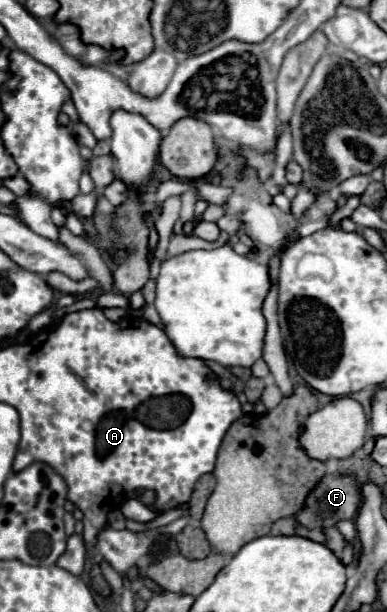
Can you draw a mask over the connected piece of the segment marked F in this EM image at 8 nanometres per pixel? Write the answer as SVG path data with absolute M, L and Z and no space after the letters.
M327 475L307 497L305 509L295 519L309 529L333 527L339 519L353 519L359 501L361 493L353 477Z

